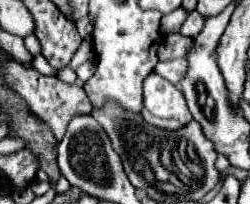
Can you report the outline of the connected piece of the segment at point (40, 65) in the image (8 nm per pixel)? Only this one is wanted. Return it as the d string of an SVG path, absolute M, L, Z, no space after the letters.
M41 54L33 57L32 66L38 72L46 76L51 76L55 73L55 69L47 62L47 60L45 60Z

